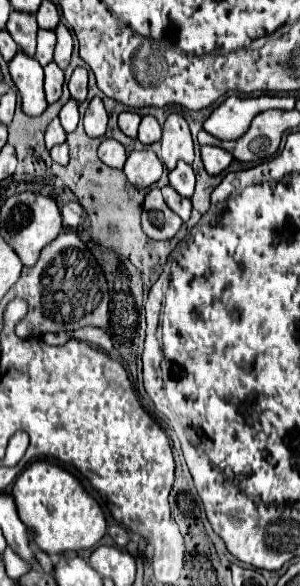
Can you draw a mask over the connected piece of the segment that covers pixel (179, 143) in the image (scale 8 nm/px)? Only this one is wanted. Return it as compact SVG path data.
M170 113L162 125L162 151L160 161L172 171L178 161L192 163L194 161L194 145L188 123L182 115Z

